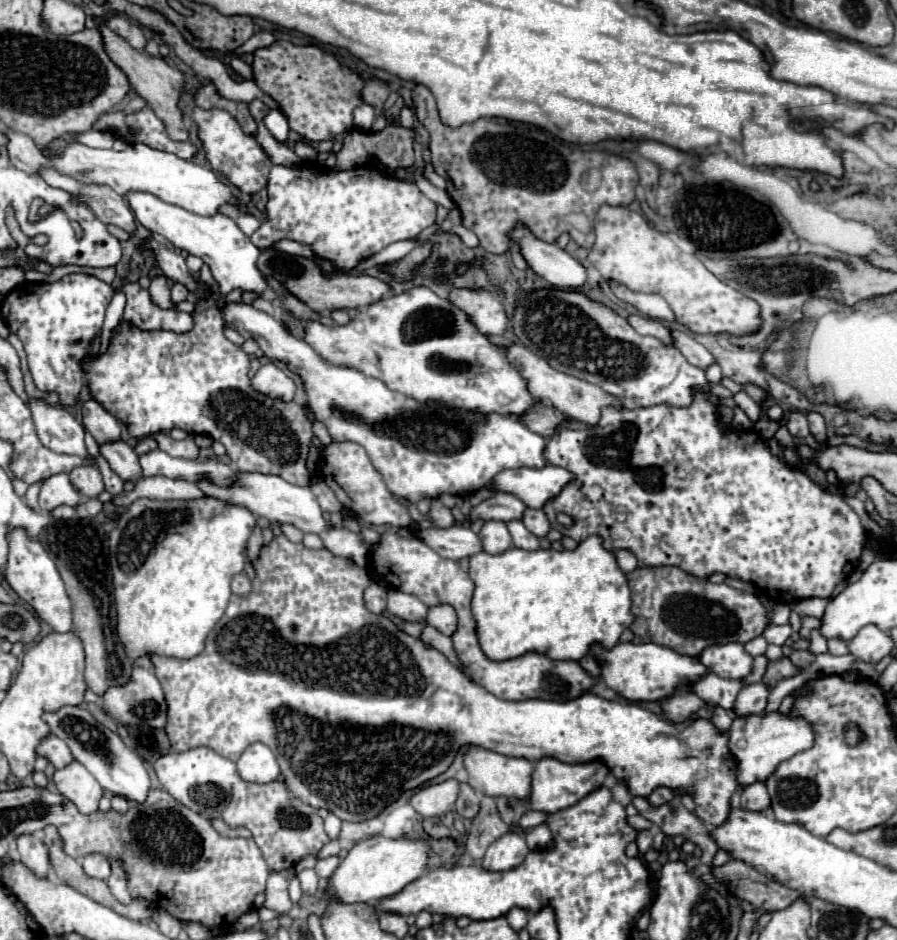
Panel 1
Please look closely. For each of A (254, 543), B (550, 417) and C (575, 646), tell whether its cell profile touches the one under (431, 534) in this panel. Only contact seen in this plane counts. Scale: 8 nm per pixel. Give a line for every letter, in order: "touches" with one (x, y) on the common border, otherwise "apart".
A: apart
B: apart
C: touches (473, 554)

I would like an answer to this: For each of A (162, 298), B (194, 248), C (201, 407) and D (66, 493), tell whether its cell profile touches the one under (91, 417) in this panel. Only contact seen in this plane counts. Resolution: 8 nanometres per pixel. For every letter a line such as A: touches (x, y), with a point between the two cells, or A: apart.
A: apart
B: apart
C: touches (107, 410)
D: apart

